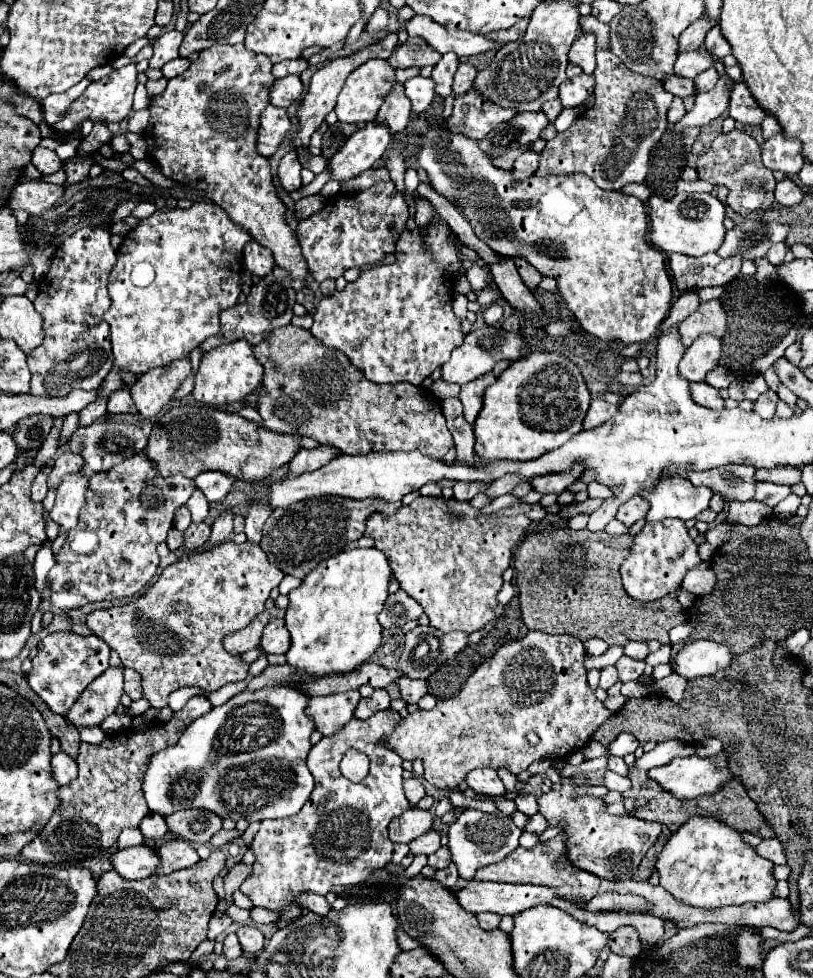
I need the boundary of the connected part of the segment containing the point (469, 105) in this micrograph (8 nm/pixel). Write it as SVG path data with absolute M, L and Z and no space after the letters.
M467 92L455 98L453 114L447 120L451 132L461 132L473 140L485 138L497 124L507 122L517 112L511 108L501 108L489 100L481 100L479 92Z

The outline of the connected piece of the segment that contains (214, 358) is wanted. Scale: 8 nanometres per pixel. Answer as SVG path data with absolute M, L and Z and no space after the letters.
M237 340L203 354L201 366L195 374L195 388L191 394L197 402L219 408L225 404L243 402L251 392L255 392L261 386L261 380L263 368L253 356L253 346L247 340Z

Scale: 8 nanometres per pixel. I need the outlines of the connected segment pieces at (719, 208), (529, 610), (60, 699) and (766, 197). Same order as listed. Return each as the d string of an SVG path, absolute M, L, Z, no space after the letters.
M693 192L693 194L675 194L673 198L649 198L649 240L655 248L663 250L665 254L679 252L687 256L703 256L707 252L717 252L725 240L727 228L723 226L725 220L725 206L709 192Z
M547 528L537 534L527 534L525 540L515 548L513 566L517 570L517 588L521 602L521 618L529 630L541 630L547 634L569 634L579 638L581 642L587 638L601 638L607 644L625 646L629 640L659 640L661 644L669 644L669 630L685 620L685 610L681 614L681 604L677 600L677 592L663 596L655 602L633 600L623 584L619 566L625 560L629 548L633 544L631 534L611 536L605 530L571 530L571 528Z
M71 630L53 632L45 636L37 646L33 668L27 674L29 686L41 696L41 700L55 712L65 714L77 702L77 696L109 666L109 646L97 636L79 636Z
M731 130L727 134L719 134L709 150L697 160L699 178L709 184L723 184L729 188L727 206L731 206L739 214L751 214L755 210L767 210L773 204L775 178L769 168L761 164L761 146L753 136L743 130Z

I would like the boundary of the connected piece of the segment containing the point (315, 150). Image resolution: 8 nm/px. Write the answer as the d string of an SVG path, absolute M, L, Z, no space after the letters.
M323 122L323 124L313 132L311 142L309 142L309 150L311 150L311 154L321 154L321 136L323 136L325 130L327 130L327 122Z

